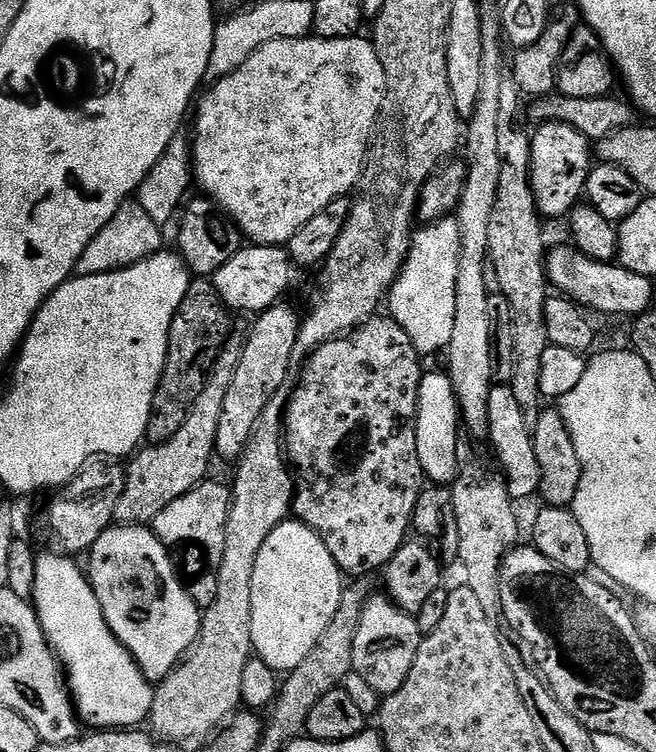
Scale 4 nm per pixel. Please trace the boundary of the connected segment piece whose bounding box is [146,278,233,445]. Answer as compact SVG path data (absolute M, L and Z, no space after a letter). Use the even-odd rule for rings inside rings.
M208 278L193 279L186 298L182 298L182 306L178 306L170 322L166 366L154 394L146 433L153 445L174 438L174 434L182 430L182 422L186 422L198 394L202 394L218 354L224 349L224 343L233 331L230 317L230 311L217 294L213 281Z

